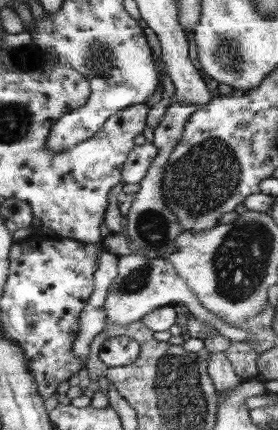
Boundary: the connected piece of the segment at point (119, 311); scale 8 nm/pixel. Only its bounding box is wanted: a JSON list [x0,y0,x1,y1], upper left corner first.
[104,253,253,342]

